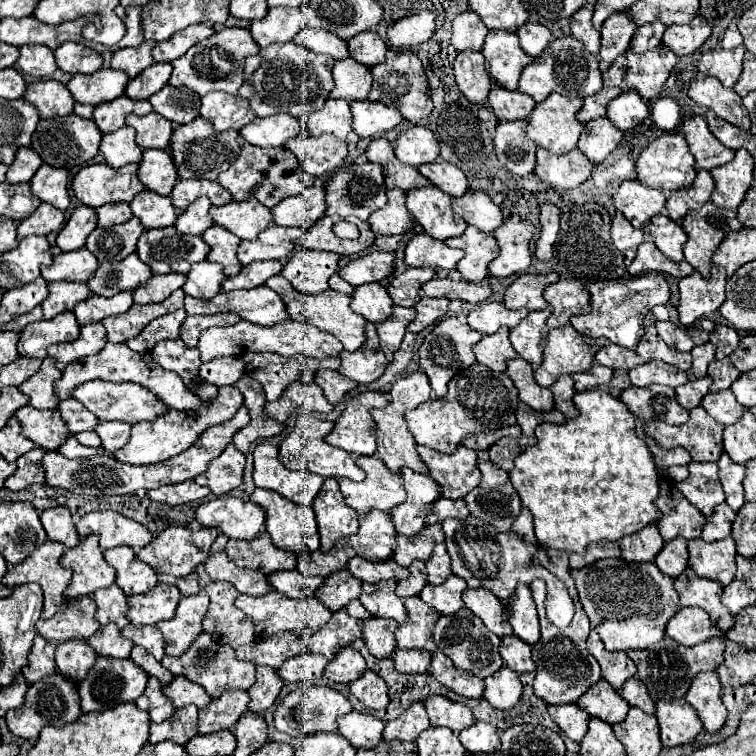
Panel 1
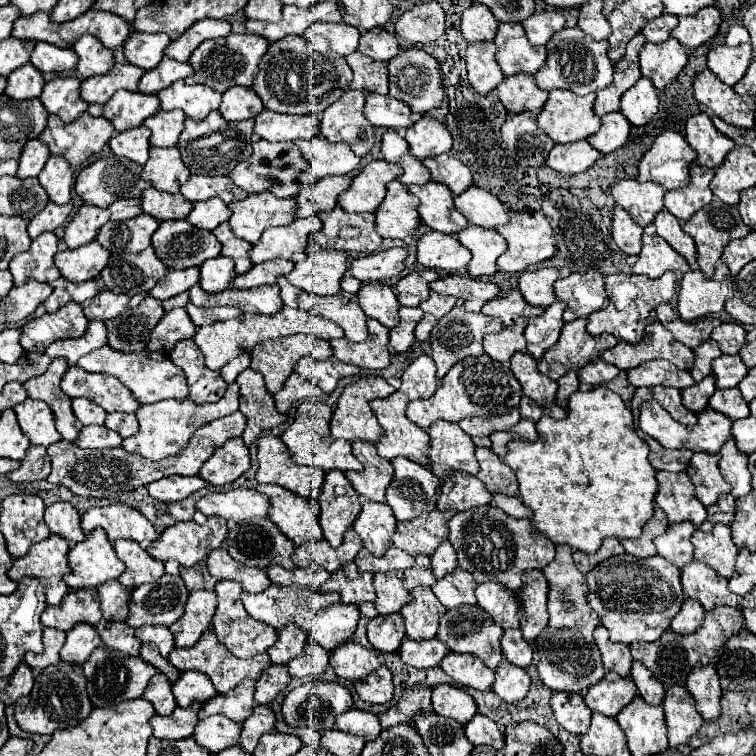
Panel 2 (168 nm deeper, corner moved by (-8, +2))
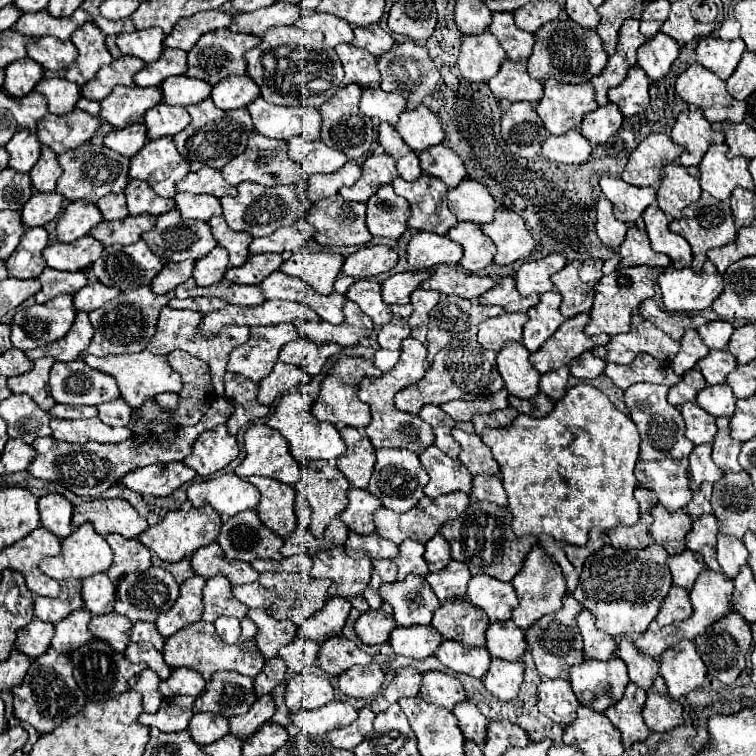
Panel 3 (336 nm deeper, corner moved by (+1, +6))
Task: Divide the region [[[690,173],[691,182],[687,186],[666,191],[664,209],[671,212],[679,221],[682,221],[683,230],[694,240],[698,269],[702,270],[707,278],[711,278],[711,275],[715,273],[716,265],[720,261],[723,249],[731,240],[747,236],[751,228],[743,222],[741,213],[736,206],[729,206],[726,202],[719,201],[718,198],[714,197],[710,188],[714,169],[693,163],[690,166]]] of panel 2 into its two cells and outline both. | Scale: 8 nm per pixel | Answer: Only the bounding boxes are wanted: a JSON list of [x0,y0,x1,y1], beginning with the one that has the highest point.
[[664,164,714,221],[682,197,751,278]]

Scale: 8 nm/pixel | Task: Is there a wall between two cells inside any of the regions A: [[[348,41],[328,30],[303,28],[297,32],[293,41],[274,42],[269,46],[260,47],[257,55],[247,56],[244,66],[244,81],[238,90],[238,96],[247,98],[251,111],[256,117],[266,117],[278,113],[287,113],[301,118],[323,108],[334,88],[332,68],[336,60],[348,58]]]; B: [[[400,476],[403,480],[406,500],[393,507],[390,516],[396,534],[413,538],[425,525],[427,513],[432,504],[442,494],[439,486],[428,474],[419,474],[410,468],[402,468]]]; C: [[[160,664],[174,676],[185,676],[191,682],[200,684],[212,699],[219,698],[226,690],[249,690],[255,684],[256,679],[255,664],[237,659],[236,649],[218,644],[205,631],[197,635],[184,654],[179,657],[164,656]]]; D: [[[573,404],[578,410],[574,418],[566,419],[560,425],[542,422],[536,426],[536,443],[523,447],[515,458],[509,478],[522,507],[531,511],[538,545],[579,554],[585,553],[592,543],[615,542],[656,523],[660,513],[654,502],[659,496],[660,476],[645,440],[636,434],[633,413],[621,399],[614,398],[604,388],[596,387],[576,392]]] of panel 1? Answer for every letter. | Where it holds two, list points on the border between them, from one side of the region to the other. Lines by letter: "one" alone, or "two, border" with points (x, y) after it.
A: two, border (291, 41), (308, 47), (312, 51), (330, 55), (335, 60)
B: one
C: one
D: one

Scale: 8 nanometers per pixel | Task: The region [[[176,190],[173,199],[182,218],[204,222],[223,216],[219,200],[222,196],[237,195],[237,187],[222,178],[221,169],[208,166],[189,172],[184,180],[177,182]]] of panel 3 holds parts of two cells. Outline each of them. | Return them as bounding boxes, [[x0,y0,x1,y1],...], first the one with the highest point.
[[177,166,237,199],[173,192,223,222]]

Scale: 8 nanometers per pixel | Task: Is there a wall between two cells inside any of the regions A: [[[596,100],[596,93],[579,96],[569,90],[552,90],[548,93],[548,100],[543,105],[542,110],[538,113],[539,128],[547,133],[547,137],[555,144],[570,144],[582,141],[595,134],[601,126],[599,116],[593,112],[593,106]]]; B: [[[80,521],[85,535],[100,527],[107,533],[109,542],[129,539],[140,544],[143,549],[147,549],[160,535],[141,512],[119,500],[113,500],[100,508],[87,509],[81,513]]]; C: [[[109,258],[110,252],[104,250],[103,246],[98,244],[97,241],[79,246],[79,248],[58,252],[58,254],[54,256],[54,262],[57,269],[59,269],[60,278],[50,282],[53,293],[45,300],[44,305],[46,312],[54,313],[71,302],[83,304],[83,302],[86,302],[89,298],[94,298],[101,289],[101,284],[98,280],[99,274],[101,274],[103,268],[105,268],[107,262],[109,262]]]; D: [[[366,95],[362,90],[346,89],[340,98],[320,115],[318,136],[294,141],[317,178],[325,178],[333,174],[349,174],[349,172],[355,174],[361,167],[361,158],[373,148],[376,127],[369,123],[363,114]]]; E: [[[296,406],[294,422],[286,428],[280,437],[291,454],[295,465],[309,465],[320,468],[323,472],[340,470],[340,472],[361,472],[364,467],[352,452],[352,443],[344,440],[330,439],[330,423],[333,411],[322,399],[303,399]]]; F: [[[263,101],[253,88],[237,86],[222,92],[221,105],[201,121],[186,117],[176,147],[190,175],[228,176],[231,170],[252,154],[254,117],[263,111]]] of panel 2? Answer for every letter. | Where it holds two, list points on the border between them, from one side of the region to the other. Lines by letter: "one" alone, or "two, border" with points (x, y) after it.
A: one
B: one
C: two, border (60, 277), (62, 276), (69, 281), (97, 280)
D: two, border (320, 134), (330, 141), (346, 141), (361, 157)
E: one
F: two, border (218, 110), (227, 121), (253, 119)

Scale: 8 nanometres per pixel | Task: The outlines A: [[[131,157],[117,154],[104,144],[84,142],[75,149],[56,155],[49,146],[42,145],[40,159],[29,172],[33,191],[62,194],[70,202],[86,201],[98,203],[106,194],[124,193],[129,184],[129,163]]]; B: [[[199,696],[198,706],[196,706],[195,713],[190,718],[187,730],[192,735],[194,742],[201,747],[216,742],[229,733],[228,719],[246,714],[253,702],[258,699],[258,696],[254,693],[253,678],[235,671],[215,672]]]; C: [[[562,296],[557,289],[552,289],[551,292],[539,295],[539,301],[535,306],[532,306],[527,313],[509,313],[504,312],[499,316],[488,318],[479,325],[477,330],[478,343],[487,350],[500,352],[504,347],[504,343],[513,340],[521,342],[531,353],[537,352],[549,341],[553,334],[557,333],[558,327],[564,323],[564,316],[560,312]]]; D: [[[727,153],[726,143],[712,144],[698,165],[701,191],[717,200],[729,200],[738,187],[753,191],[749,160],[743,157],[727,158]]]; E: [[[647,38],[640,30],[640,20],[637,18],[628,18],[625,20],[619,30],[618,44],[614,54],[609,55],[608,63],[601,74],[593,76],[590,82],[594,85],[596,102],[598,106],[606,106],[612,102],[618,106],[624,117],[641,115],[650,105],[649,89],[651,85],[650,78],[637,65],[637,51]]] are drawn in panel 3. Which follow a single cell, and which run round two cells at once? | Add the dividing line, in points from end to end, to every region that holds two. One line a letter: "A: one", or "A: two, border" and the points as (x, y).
A: two, border (57, 155), (56, 158), (60, 168), (60, 175), (56, 181), (57, 190)
B: two, border (195, 711), (218, 713), (227, 719)
C: two, border (527, 313), (528, 319), (522, 329), (521, 341)
D: one
E: two, border (636, 65), (618, 85), (612, 87), (607, 92), (609, 100)

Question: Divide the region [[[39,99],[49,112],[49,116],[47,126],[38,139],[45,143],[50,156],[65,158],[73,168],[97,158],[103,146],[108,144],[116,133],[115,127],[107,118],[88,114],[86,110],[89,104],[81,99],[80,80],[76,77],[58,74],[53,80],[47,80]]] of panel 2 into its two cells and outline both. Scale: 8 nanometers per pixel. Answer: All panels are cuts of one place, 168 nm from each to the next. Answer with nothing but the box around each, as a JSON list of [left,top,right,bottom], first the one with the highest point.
[[39,74,89,123],[38,111,116,168]]

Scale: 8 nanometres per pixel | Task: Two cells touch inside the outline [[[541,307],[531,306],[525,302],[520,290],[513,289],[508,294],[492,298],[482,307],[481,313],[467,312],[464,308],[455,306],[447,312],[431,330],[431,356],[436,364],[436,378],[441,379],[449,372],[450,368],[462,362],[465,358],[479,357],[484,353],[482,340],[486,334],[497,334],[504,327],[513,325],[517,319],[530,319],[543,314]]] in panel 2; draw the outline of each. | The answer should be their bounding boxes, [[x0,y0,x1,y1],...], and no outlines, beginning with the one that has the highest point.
[[481,289,543,327],[431,306,503,379]]

